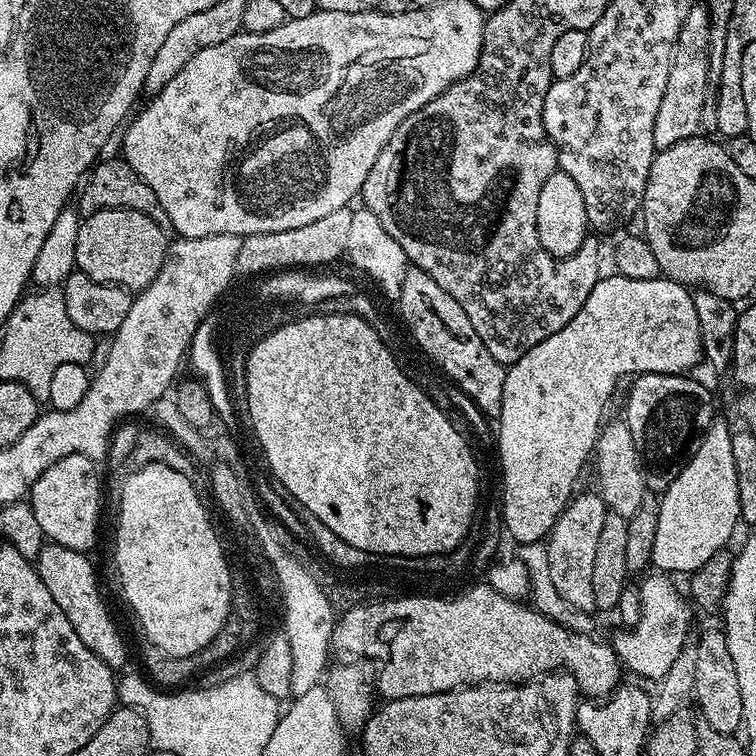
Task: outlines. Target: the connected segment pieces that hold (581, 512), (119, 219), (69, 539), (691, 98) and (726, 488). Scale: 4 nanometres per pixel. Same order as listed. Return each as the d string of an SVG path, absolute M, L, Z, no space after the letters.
M581 491L573 495L562 514L554 522L552 531L546 537L549 554L551 581L555 589L571 606L588 613L597 611L594 602L594 557L598 547L598 537L602 531L602 522L606 522L608 507L604 504L599 491Z
M107 208L98 210L98 214L83 217L78 230L78 246L76 247L76 268L84 272L94 282L116 285L135 294L141 292L154 278L158 278L158 270L162 270L162 262L168 253L169 237L164 237L165 229L156 224L146 214L138 210L125 208Z
M74 454L54 462L34 482L30 503L38 526L53 544L61 544L75 552L87 553L96 544L96 527L100 524L100 476L96 473L97 461Z
M697 2L686 14L686 22L682 22L682 30L678 30L678 42L672 51L670 78L666 78L666 90L662 94L662 103L658 105L658 118L654 118L654 146L659 150L674 146L686 138L697 135L701 131L700 124L705 123L704 107L710 102L710 14L707 3Z
M722 416L713 417L694 457L661 495L651 561L657 571L664 574L696 572L707 559L728 546L728 540L739 526L741 503L732 433L732 426Z

